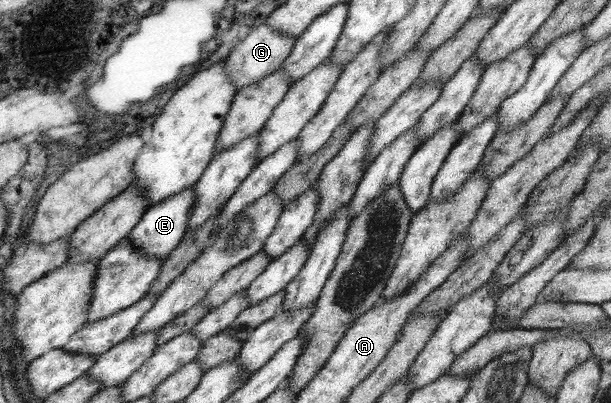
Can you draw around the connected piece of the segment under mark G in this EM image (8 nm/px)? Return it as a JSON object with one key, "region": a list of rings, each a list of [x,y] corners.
{"region":[[[264,22],[260,26],[256,26],[242,42],[234,47],[234,51],[230,52],[226,58],[225,69],[233,81],[236,91],[264,80],[265,77],[279,69],[281,63],[290,55],[295,41],[296,38],[292,36],[276,34],[276,30],[272,30],[272,27]]]}

